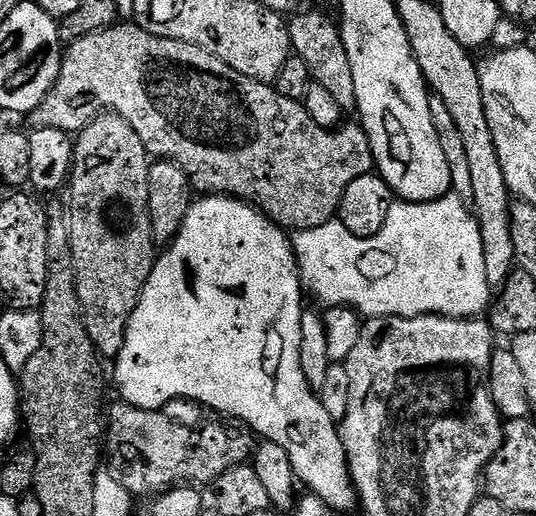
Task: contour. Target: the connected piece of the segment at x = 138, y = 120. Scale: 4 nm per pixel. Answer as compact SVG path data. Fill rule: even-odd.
M117 22L104 30L91 30L87 36L79 37L70 48L68 45L67 51L64 53L64 63L61 66L61 76L58 77L57 83L50 89L42 104L33 112L28 113L27 120L30 120L30 125L33 128L54 128L70 134L79 134L102 114L122 116L135 130L135 134L139 134L150 157L169 160L172 164L179 165L189 176L190 185L196 191L198 188L198 193L231 196L235 200L243 200L246 204L258 208L270 220L274 220L280 228L293 234L315 230L315 226L323 226L327 221L334 219L338 215L341 199L347 186L351 186L351 182L355 182L355 178L368 176L374 171L373 151L369 145L369 139L365 137L364 128L356 123L353 123L354 125L346 123L344 126L338 126L332 130L319 126L313 121L311 114L307 114L302 101L283 98L283 94L279 94L272 83L264 80L252 80L239 74L239 70L231 70L231 66L227 66L227 62L223 62L215 54L211 54L191 42L163 38L159 34L151 34L146 28L140 28L135 22L128 23Z

